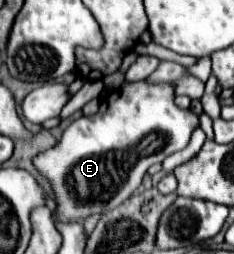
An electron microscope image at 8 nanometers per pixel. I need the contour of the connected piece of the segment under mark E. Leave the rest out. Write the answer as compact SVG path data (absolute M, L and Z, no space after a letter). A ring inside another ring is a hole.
M146 80L126 82L118 90L110 92L94 116L82 116L74 120L56 142L56 146L46 152L36 154L34 166L50 182L52 198L56 202L56 220L58 222L84 222L92 214L106 214L118 208L132 192L140 186L148 168L156 162L162 162L172 152L182 150L198 126L198 116L192 110L178 110L174 104L174 86L172 84L150 84Z

